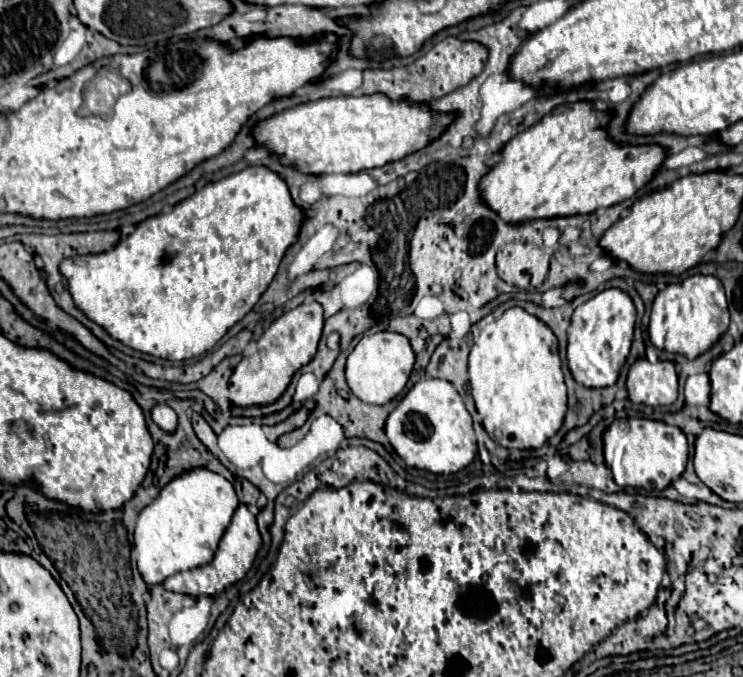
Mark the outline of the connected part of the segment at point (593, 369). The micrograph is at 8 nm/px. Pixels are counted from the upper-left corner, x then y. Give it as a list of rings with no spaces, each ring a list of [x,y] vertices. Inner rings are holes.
[[[606,288],[580,304],[568,328],[568,368],[572,378],[588,388],[612,386],[626,362],[636,322],[636,306],[620,288]]]

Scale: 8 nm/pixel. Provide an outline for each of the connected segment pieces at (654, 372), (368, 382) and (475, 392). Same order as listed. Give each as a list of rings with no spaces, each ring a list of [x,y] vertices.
[[[638,358],[628,372],[628,398],[636,404],[664,406],[678,398],[678,374],[670,360],[658,360],[656,364],[646,358]]]
[[[382,330],[370,336],[362,336],[346,360],[348,386],[360,400],[368,404],[388,404],[394,396],[398,396],[404,390],[414,360],[414,350],[404,334]]]
[[[508,308],[474,338],[468,356],[470,390],[482,424],[504,448],[534,450],[558,432],[566,414],[566,384],[554,332],[524,308]]]

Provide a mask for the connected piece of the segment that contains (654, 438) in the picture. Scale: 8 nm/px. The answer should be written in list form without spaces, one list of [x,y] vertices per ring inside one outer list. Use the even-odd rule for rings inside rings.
[[[618,418],[608,426],[602,440],[606,464],[618,486],[662,490],[684,472],[688,462],[686,434],[680,428],[660,420]]]

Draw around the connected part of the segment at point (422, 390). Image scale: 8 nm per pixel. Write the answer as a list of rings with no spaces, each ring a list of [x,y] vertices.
[[[422,378],[408,390],[386,420],[386,434],[396,454],[414,468],[434,474],[454,474],[476,456],[476,434],[472,416],[458,390],[442,378]]]

